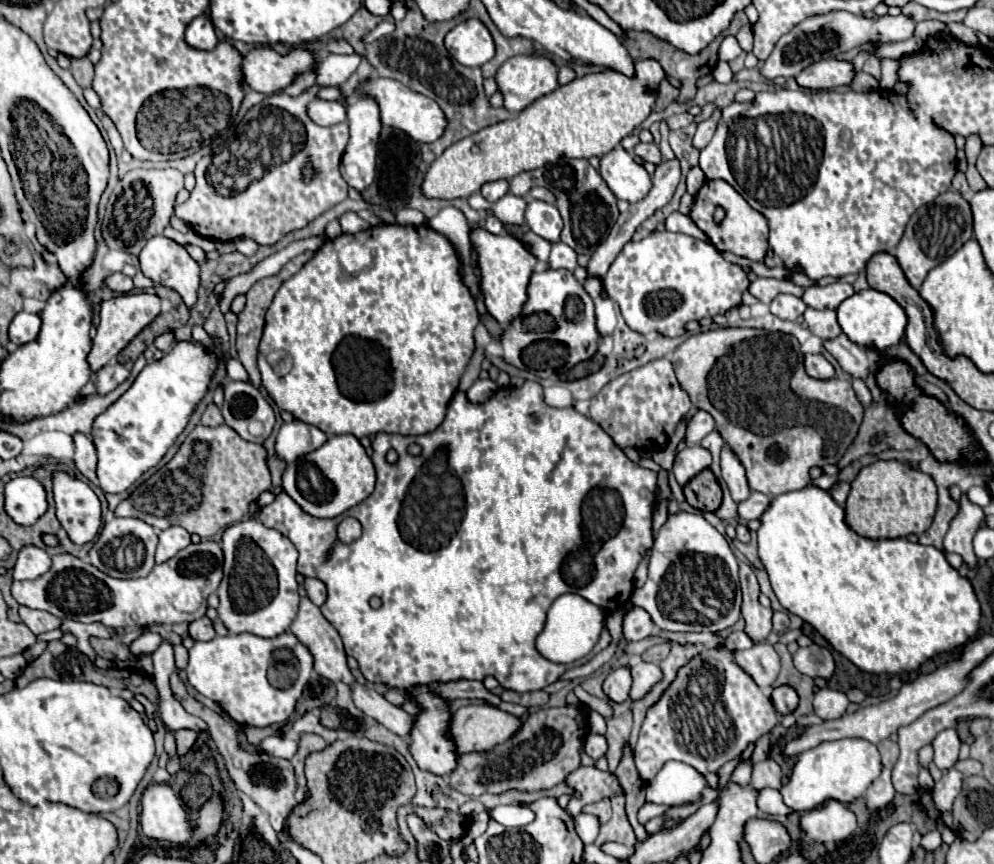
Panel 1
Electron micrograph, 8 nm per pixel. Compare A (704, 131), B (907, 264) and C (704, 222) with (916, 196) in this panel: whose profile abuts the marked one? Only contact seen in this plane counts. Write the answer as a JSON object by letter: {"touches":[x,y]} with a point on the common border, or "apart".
{"A":{"touches":[715,130]},"B":{"touches":[913,213]},"C":{"touches":[747,204]}}

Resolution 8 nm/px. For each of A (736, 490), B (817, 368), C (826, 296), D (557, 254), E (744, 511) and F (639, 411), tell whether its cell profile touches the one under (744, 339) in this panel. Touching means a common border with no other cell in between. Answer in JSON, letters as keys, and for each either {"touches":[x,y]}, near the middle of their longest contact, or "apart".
{"A":{"touches":[741,464]},"B":{"touches":[812,376]},"C":"apart","D":"apart","E":{"touches":[762,492]},"F":{"touches":[679,383]}}

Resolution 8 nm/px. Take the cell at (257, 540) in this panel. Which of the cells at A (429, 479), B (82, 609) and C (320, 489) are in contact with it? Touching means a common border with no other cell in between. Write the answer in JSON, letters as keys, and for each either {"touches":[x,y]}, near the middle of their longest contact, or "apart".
{"A":{"touches":[285,536]},"B":{"touches":[222,564]},"C":"apart"}

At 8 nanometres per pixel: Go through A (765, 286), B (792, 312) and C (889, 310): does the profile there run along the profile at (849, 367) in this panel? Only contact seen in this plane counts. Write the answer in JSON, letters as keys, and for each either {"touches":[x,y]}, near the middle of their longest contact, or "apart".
{"A":"apart","B":"apart","C":{"touches":[849,339]}}

